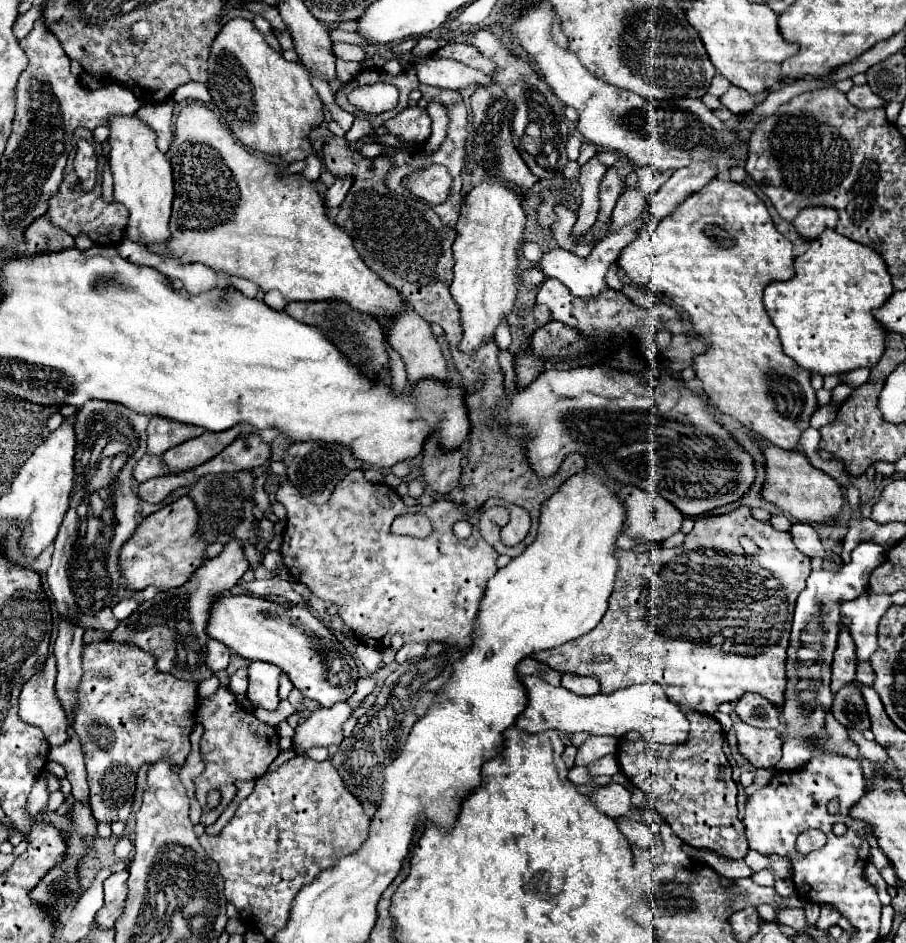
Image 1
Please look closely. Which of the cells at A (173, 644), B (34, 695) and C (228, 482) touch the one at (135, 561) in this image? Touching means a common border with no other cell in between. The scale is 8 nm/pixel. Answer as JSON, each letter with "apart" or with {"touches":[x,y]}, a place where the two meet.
{"A":{"touches":[186,580]},"B":"apart","C":{"touches":[197,520]}}

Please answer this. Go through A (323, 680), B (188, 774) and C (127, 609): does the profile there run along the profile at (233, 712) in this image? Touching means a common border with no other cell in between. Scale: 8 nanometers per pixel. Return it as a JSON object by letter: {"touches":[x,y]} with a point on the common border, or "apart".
{"A":"apart","B":{"touches":[199,748]},"C":"apart"}

